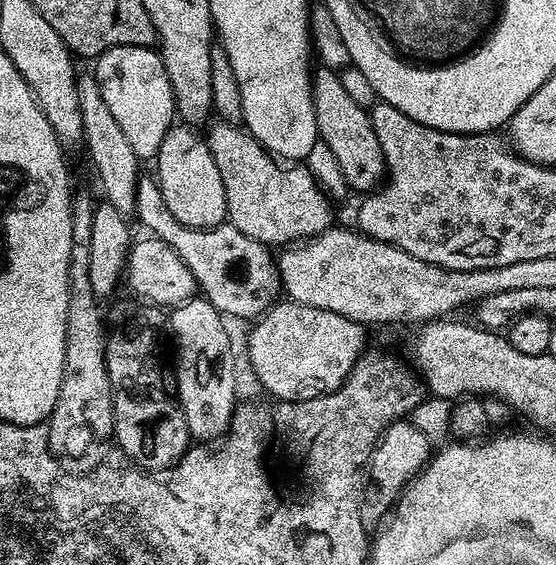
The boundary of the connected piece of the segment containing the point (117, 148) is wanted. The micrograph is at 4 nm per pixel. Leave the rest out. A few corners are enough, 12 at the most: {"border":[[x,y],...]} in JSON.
{"border":[[91,73],[76,83],[83,149],[118,212],[136,208],[141,163]]}

